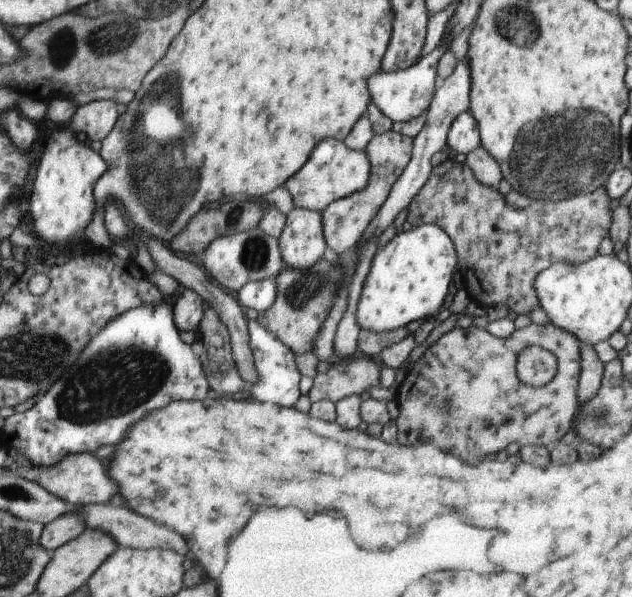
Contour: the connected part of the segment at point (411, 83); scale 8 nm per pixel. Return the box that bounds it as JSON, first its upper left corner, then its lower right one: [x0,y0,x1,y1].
[368,34,450,122]

